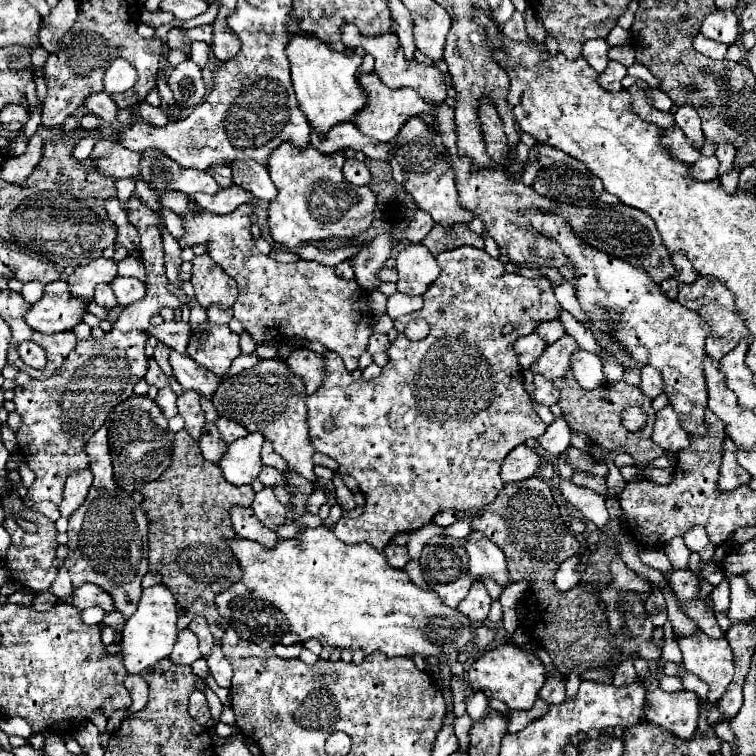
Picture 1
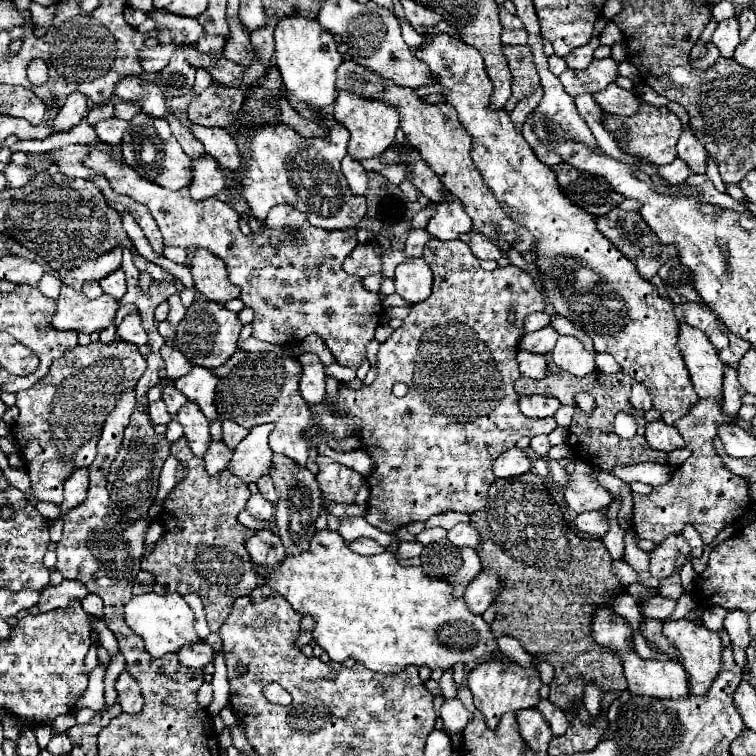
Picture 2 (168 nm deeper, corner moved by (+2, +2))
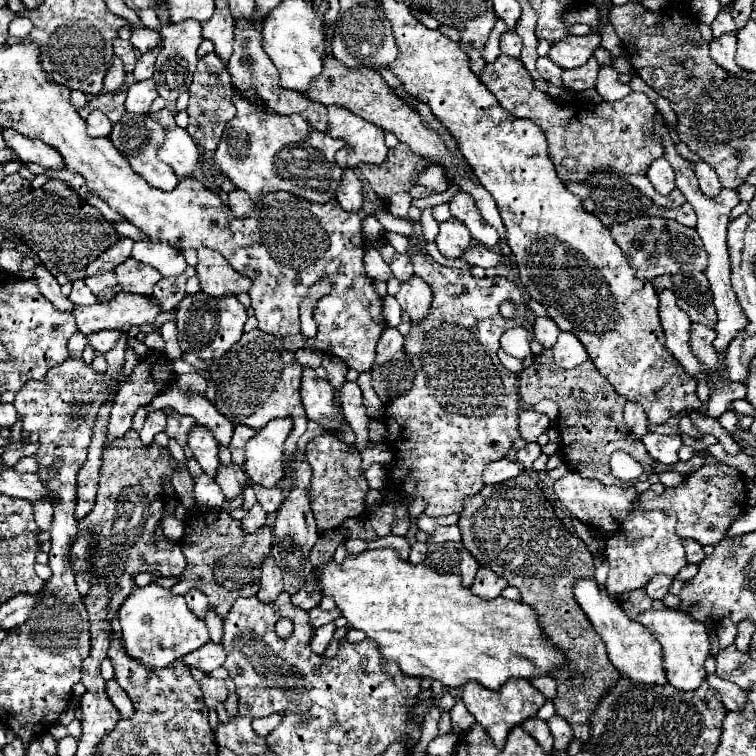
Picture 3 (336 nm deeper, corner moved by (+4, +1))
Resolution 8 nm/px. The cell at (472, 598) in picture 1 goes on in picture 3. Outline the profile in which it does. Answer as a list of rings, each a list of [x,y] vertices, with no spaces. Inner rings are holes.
[[[482,566],[482,568],[478,570],[478,576],[476,576],[474,584],[470,586],[470,592],[476,594],[476,596],[480,596],[480,598],[484,598],[484,600],[492,600],[492,598],[500,596],[500,592],[502,592],[506,586],[508,586],[508,582],[506,582],[502,576],[494,574],[490,568]]]

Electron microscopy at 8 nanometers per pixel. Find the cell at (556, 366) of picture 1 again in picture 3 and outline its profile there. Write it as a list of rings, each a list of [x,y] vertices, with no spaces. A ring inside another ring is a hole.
[[[500,350],[500,352],[498,352],[498,358],[500,358],[500,362],[502,362],[508,370],[512,370],[512,372],[516,372],[516,374],[524,370],[522,360],[520,360],[520,358],[514,358],[514,356],[508,356],[508,354],[504,354],[504,350]]]

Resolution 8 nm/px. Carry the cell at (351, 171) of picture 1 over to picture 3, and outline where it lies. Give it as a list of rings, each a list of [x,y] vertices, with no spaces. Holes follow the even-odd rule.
[[[344,168],[336,200],[348,212],[358,212],[362,208],[362,182],[356,174],[356,168]]]

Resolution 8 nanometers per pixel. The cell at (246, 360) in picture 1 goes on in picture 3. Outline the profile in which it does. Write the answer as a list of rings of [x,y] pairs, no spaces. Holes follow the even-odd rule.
[[[170,386],[168,390],[164,390],[162,394],[158,394],[150,402],[150,408],[152,410],[158,410],[158,408],[162,410],[164,406],[172,406],[180,414],[194,416],[198,424],[202,424],[202,426],[206,426],[206,428],[212,430],[214,438],[220,444],[226,444],[228,446],[230,436],[232,436],[232,430],[234,430],[234,424],[230,420],[226,420],[204,394],[182,390],[178,386]]]

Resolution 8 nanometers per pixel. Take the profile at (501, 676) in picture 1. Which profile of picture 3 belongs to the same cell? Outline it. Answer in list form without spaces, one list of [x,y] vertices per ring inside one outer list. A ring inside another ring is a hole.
[[[510,678],[500,690],[488,690],[474,680],[470,680],[462,686],[462,702],[474,714],[476,722],[488,732],[488,736],[494,740],[494,744],[498,748],[502,748],[502,744],[506,742],[510,728],[522,724],[522,720],[536,716],[538,708],[544,704],[544,700],[546,700],[544,694],[540,690],[536,690],[530,684],[530,680],[522,680],[522,678]]]

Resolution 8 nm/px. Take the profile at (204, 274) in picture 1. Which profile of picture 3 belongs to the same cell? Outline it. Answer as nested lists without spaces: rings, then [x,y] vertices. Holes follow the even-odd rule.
[[[202,248],[198,250],[198,264],[196,264],[196,274],[200,280],[202,292],[214,298],[224,298],[226,294],[240,294],[248,292],[250,280],[236,272],[220,252]]]

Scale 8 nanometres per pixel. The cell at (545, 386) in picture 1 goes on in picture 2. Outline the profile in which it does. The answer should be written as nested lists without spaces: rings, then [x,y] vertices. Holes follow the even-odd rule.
[[[532,395],[532,397],[522,397],[522,399],[520,399],[520,411],[522,411],[526,417],[530,417],[530,419],[552,417],[558,407],[560,407],[560,401],[554,399],[554,397]]]

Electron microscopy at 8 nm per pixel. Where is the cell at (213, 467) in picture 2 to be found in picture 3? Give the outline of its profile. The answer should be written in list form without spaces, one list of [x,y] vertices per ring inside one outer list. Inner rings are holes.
[[[220,464],[214,480],[222,488],[226,498],[234,498],[248,484],[246,478],[244,478],[244,470],[236,464]]]

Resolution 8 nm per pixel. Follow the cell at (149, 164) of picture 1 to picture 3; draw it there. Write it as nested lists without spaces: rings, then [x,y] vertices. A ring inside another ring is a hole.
[[[126,112],[122,116],[122,120],[114,124],[110,140],[118,148],[118,152],[122,152],[122,156],[128,158],[128,162],[132,164],[132,170],[138,172],[140,176],[144,176],[144,180],[150,182],[154,188],[172,190],[178,184],[178,178],[174,176],[174,170],[168,164],[162,164],[156,156],[158,148],[166,140],[166,130],[150,114],[128,114]]]

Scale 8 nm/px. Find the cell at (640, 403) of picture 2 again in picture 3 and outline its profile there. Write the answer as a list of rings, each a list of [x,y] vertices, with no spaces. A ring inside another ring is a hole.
[[[626,402],[624,408],[624,420],[628,424],[628,428],[636,434],[636,436],[644,436],[648,432],[648,418],[646,412],[642,410],[642,406],[638,402]]]

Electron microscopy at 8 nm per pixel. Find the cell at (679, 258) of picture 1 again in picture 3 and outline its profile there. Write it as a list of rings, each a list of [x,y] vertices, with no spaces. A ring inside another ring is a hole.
[[[672,274],[672,292],[678,298],[678,306],[690,316],[692,322],[714,328],[716,308],[706,274]]]

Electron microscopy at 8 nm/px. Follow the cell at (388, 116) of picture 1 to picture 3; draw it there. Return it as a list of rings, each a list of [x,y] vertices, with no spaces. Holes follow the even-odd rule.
[[[332,104],[328,108],[328,132],[348,144],[336,152],[340,168],[356,168],[364,162],[380,164],[386,158],[388,148],[384,142],[384,130],[342,106]]]

